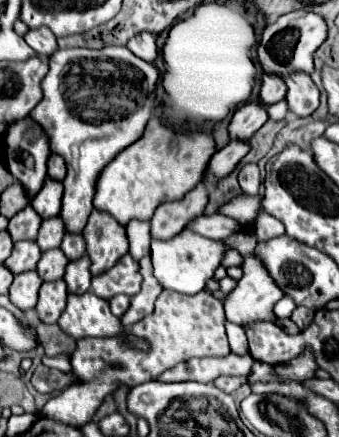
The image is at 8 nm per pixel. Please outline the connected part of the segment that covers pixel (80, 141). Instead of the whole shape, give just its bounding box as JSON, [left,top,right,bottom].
[29,47,159,233]

